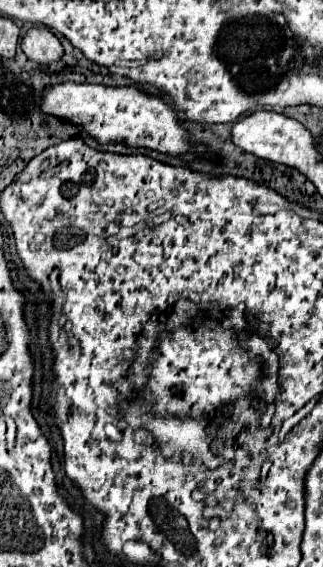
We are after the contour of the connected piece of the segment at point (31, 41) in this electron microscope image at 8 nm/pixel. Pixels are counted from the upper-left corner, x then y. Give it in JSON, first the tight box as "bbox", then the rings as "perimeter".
{"bbox":[22,28,64,64],"perimeter":[[[30,28],[22,40],[22,50],[30,60],[40,64],[56,62],[64,54],[60,40],[46,28]]]}

